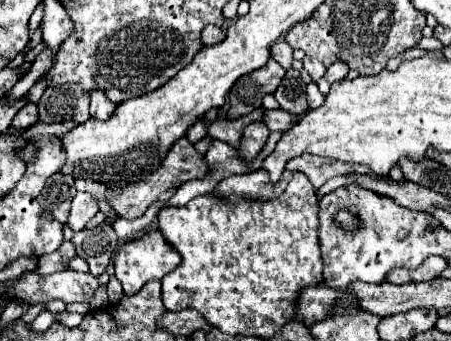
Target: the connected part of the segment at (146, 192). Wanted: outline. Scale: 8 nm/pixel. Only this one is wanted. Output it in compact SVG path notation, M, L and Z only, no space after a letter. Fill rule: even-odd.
M187 137L185 139L177 139L177 143L169 149L165 159L161 161L159 169L153 171L151 177L145 177L143 181L127 185L125 189L121 189L121 193L107 191L105 193L105 201L117 211L119 217L123 217L123 219L137 219L137 217L141 217L147 211L147 207L153 201L159 199L161 193L165 193L165 191L169 191L173 187L179 187L179 185L183 185L189 179L203 179L207 175L211 175L211 169L209 169L209 163L207 163L205 155L201 155Z

